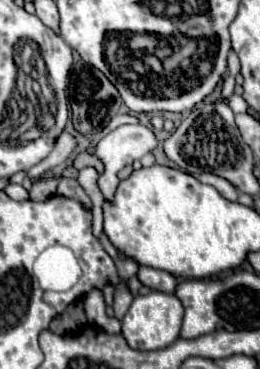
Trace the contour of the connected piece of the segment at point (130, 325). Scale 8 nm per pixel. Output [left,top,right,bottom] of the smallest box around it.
[122,292,184,350]

